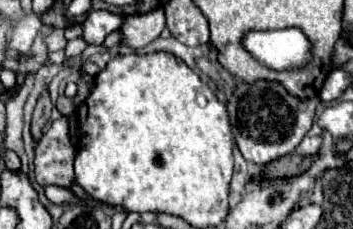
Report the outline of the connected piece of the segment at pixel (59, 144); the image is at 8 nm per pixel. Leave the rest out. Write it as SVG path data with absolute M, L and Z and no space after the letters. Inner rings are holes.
M61 116L51 124L35 148L35 180L41 188L59 184L71 188L75 184L73 160L77 148L69 138L67 118Z

